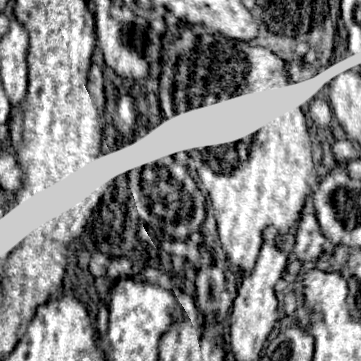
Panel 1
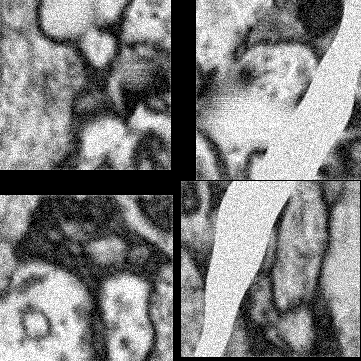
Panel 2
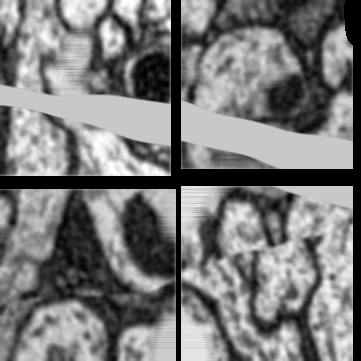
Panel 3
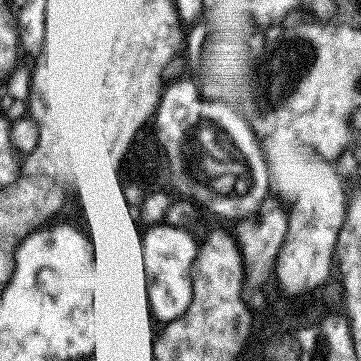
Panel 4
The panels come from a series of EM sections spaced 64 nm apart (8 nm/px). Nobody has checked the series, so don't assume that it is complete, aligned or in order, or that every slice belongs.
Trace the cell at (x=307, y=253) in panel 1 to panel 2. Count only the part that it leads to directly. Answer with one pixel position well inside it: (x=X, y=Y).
(x=333, y=189)

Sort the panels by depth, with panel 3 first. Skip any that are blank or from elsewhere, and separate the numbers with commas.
3, 2, 4, 1

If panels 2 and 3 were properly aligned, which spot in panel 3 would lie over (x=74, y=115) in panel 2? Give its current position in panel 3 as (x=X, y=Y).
(x=79, y=129)

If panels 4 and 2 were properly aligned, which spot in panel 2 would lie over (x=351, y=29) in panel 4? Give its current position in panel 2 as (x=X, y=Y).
(x=299, y=50)

